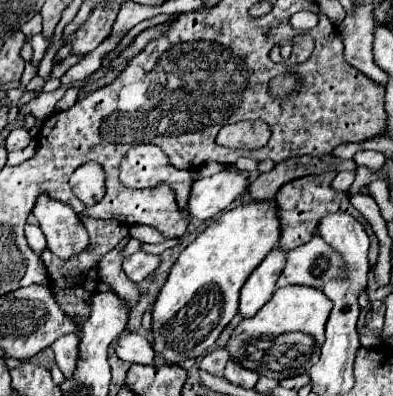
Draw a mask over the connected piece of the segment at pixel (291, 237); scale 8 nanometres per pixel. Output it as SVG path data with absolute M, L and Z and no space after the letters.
M324 171L322 175L306 175L302 179L294 179L294 183L286 183L278 195L276 195L276 203L280 209L280 223L282 223L282 235L280 235L280 247L284 251L290 251L306 241L312 239L312 235L316 233L316 225L318 221L328 215L330 211L346 211L350 215L354 215L360 223L364 221L362 213L356 211L350 203L350 195L346 191L336 191L332 189L332 179L336 177L334 171Z

